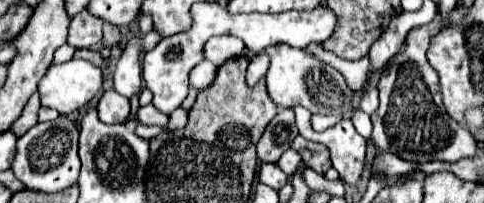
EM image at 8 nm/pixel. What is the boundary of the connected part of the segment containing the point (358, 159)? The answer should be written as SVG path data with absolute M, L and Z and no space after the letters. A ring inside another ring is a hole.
M295 106L295 116L297 116L297 128L299 134L307 140L313 142L323 142L333 160L333 168L339 172L339 176L345 180L349 186L357 186L361 180L361 174L365 170L365 148L367 142L357 130L353 128L351 122L339 122L333 128L325 132L315 132L311 128L311 114L303 106Z

